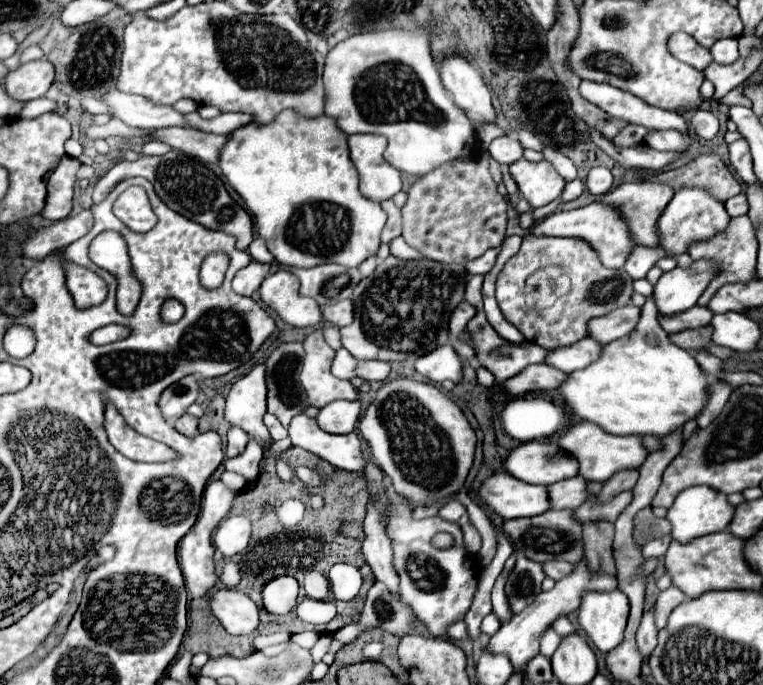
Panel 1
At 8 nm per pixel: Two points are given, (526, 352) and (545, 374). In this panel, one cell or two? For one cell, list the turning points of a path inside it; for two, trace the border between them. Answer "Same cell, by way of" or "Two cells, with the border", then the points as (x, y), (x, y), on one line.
Two cells, with the border (500, 386), (509, 379), (515, 378), (515, 375), (520, 375), (521, 371), (524, 371), (527, 367), (545, 362)

